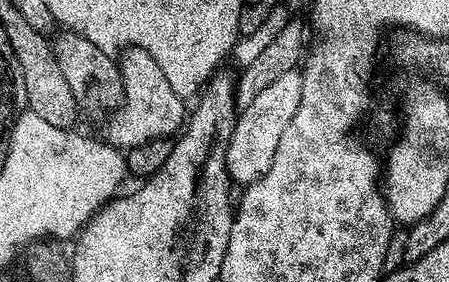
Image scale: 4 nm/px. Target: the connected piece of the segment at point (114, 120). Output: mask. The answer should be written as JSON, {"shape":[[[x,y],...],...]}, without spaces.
{"shape":[[[144,53],[128,54],[128,76],[138,82],[127,82],[124,86],[124,102],[107,117],[107,143],[127,150],[134,146],[142,146],[142,142],[150,142],[154,138],[175,137],[185,127],[186,108],[178,89],[166,82],[166,74],[157,71],[155,64]]]}

